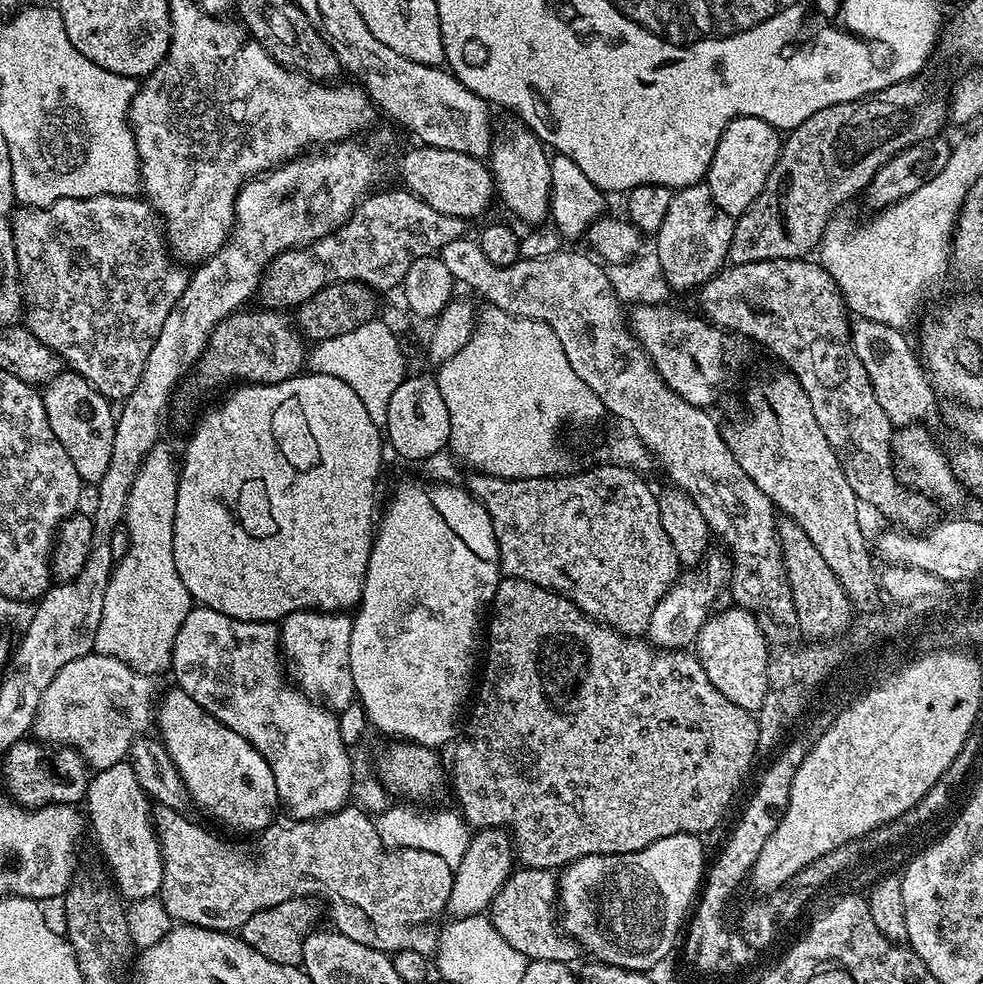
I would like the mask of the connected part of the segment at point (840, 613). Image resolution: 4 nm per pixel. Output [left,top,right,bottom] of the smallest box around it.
[776,519,854,641]

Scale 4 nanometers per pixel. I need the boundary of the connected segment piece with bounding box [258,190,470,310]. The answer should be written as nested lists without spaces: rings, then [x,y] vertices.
[[[399,191],[376,194],[374,192],[365,196],[356,205],[355,212],[335,232],[318,238],[312,244],[303,244],[301,248],[291,248],[275,256],[264,269],[264,275],[260,277],[259,303],[266,308],[292,310],[306,302],[306,298],[318,294],[318,290],[334,282],[362,282],[377,294],[388,292],[391,288],[399,289],[414,262],[420,258],[435,256],[453,240],[466,236],[467,228],[470,227],[469,221],[450,214],[442,214],[434,210],[434,206],[426,206],[426,202],[419,200],[413,192]]]

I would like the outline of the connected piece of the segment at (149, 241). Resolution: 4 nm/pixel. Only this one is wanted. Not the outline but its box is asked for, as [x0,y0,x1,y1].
[12,196,186,402]

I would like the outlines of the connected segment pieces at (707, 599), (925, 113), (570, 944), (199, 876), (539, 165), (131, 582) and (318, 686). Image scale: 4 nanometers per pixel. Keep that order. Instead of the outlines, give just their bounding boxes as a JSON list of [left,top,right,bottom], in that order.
[[647,559,726,650],[728,80,950,264],[489,869,580,964],[152,804,455,958],[490,118,552,226],[94,446,194,677],[279,610,356,714]]

